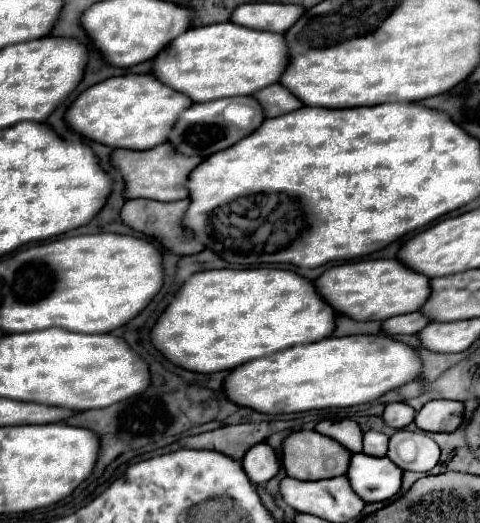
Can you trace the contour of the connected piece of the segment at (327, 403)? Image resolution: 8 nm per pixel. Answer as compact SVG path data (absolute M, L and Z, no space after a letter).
M383 333L329 337L235 367L225 377L223 391L225 397L239 407L249 407L265 415L287 415L369 403L383 393L413 381L419 369L421 361L417 353L409 345L393 341Z

